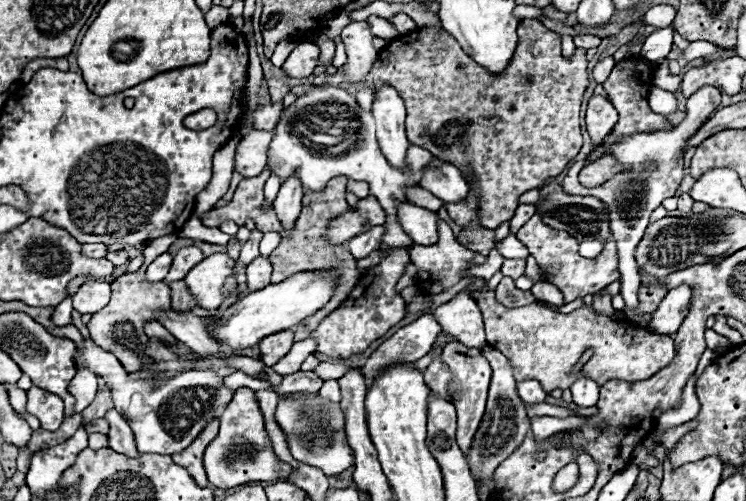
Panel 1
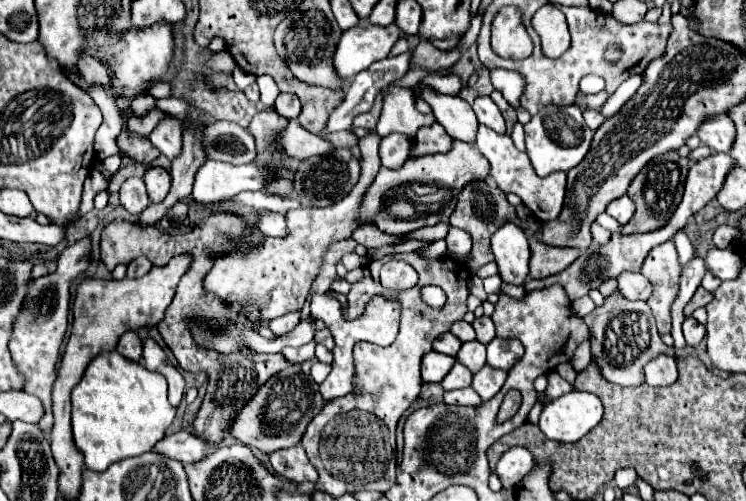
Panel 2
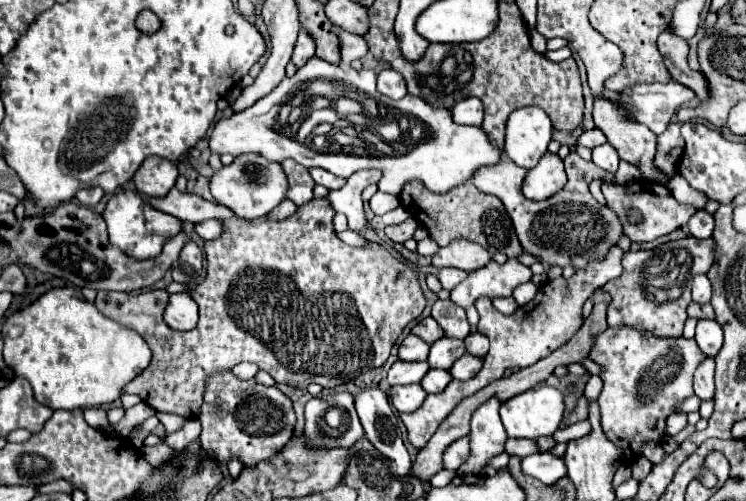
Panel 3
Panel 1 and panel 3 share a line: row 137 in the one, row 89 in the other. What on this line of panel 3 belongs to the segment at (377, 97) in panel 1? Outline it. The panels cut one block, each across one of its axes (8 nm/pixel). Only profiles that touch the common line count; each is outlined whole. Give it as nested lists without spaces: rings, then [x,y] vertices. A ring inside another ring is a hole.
[[[392,68],[388,70],[382,70],[378,74],[378,92],[392,98],[392,100],[400,100],[406,96],[406,84],[404,84],[404,78],[394,72]]]

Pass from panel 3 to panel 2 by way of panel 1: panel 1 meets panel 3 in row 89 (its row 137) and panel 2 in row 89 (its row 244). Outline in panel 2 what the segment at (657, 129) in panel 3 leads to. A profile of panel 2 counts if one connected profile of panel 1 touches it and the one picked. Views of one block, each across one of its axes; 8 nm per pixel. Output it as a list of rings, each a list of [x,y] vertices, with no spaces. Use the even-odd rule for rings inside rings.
[[[630,76],[626,82],[622,82],[622,84],[618,86],[618,90],[616,90],[616,92],[606,100],[606,104],[602,106],[604,118],[614,116],[614,114],[636,94],[636,90],[640,88],[640,84],[642,84],[642,76]]]

